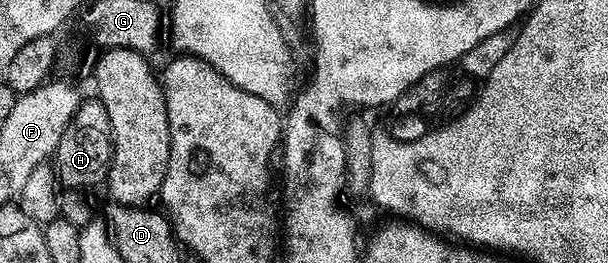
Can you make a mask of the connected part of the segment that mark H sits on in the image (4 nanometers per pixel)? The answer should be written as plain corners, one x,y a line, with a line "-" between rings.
91,98
81,102
56,146
56,177
59,186
64,189
89,189
95,183
103,184
108,177
108,167
112,164
110,117
106,117
106,109
100,104
99,98

